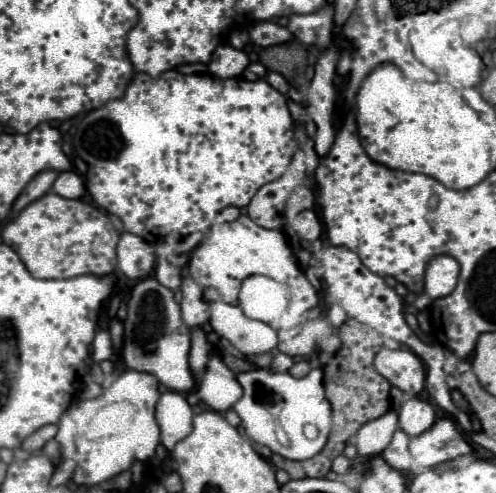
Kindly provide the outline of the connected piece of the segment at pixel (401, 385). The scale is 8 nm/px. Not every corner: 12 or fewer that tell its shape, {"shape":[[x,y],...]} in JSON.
{"shape":[[409,348],[383,349],[375,369],[417,397],[426,369]]}

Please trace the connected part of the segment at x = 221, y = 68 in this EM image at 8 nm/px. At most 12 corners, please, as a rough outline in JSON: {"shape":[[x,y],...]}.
{"shape":[[223,43],[209,71],[221,79],[241,75],[250,61],[243,51]]}

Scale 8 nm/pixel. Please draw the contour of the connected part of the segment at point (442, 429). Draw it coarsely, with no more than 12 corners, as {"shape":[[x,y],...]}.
{"shape":[[451,419],[409,441],[417,471],[465,457],[473,447]]}

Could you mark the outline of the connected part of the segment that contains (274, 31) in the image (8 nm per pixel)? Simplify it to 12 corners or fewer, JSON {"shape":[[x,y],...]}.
{"shape":[[271,21],[255,23],[249,37],[259,47],[293,39],[289,29]]}

